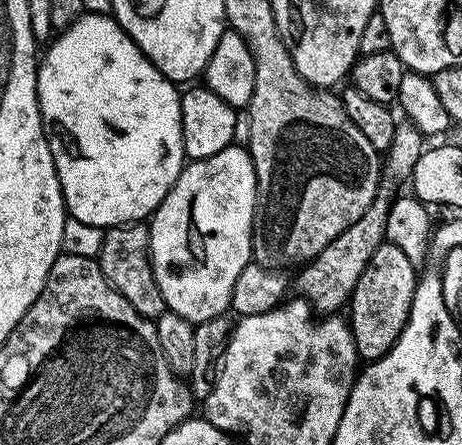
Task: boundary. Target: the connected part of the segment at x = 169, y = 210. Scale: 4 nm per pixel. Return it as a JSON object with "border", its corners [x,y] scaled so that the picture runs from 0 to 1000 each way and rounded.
{"border":[[[498,326],[465,353],[446,357],[420,357],[407,371],[394,375],[392,396],[379,407],[379,416],[361,434],[361,443],[348,454],[348,463],[331,476],[320,494],[323,515],[323,580],[331,584],[331,611],[344,640],[344,658],[353,658],[353,676],[364,697],[377,699],[387,712],[396,712],[420,730],[439,721],[457,721],[457,712],[474,712],[498,697],[500,649],[509,649],[509,622],[526,613],[526,604],[548,580],[548,481],[556,458],[556,400],[552,398],[552,371],[528,330]]]}

